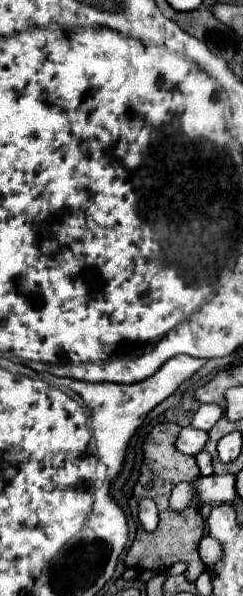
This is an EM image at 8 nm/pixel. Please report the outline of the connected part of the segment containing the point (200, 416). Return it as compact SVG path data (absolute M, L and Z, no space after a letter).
M201 404L199 410L195 412L191 426L209 432L209 428L223 416L223 408L219 404Z

